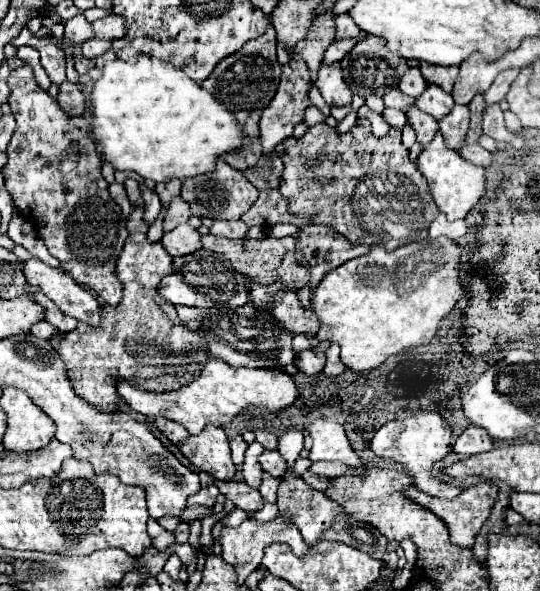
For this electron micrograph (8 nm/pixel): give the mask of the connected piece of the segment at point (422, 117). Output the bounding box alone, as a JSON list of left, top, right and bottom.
[407,107,439,145]

